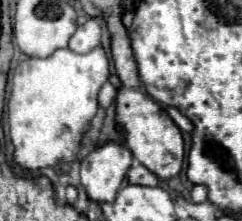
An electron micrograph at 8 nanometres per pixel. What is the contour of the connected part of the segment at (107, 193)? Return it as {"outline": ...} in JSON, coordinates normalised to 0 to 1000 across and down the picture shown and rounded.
{"outline":[[[471,638],[388,674],[331,756],[339,837],[372,910],[463,919],[488,855],[545,747],[545,692],[529,665]]]}

